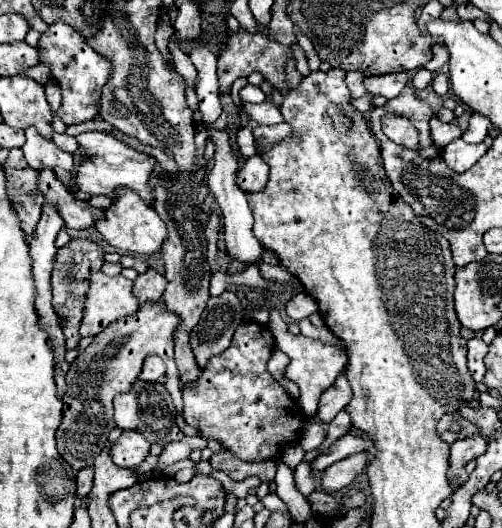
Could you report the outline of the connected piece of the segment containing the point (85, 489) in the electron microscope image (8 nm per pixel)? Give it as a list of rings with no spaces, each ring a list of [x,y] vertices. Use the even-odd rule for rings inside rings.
[[[90,466],[84,468],[84,470],[80,470],[80,472],[76,474],[76,484],[78,484],[76,496],[78,496],[78,498],[88,496],[88,492],[90,492],[90,488],[92,488],[92,478],[94,478],[94,470],[92,470]]]

